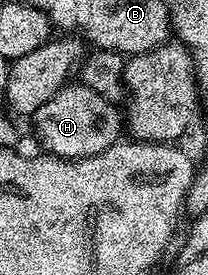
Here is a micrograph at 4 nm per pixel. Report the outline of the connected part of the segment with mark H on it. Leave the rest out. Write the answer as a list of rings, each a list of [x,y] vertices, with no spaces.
[[[70,82],[34,112],[32,123],[38,131],[39,142],[49,155],[61,156],[64,160],[83,160],[99,156],[119,143],[121,136],[118,135],[124,132],[124,116],[114,108],[117,108],[115,101],[100,98],[96,90],[88,90],[84,83]]]

